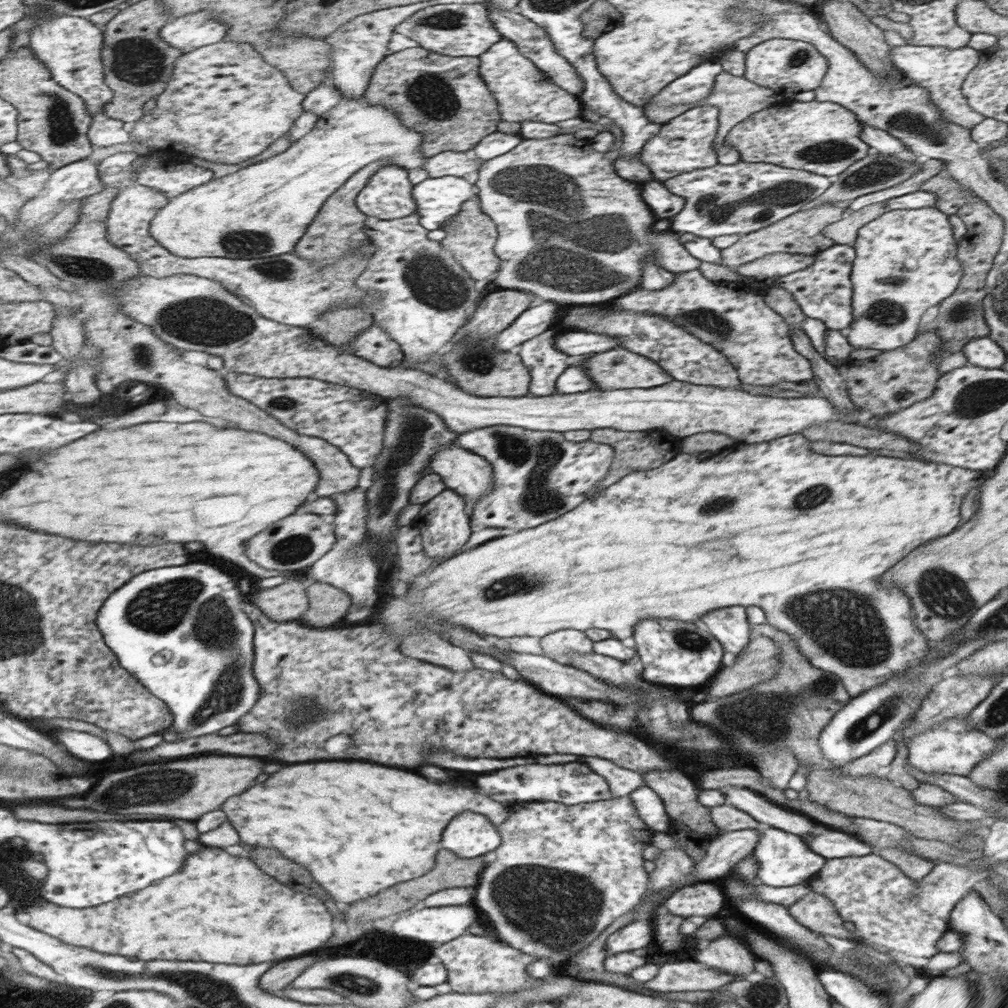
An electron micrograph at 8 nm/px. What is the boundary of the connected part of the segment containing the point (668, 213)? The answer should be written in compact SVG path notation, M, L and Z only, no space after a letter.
M650 178L648 182L642 182L641 188L646 202L652 207L654 214L658 215L658 222L654 225L657 232L671 230L672 219L682 211L686 200L682 196L672 194L662 182Z

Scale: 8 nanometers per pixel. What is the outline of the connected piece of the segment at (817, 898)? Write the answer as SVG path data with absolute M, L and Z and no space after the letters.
M810 890L806 896L787 909L797 923L818 935L836 936L836 938L845 938L850 941L860 940L856 932L846 930L842 926L842 918L838 916L837 908L824 894Z

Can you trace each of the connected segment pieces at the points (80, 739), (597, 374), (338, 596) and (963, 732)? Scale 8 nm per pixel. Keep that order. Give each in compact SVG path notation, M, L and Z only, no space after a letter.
M58 729L58 736L53 736L70 752L84 760L108 760L116 755L114 748L104 737L70 729Z
M622 346L613 350L606 350L598 354L590 355L585 362L589 370L589 376L596 382L599 390L615 389L654 389L656 386L668 385L674 380L673 375L664 370L660 364L652 359L638 355L634 351L625 350Z
M332 584L310 586L310 614L300 618L310 626L334 626L346 618L350 596Z
M968 714L966 716L956 716L948 718L942 724L914 736L907 743L909 755L907 762L910 766L926 774L954 774L960 776L969 776L971 770L994 748L995 738L986 736L983 732L972 730L968 726Z

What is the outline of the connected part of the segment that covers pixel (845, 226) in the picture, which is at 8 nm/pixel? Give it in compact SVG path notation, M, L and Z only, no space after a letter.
M885 202L872 204L846 214L840 222L834 222L825 230L825 236L831 238L836 244L854 245L857 239L858 230L872 222L874 218L882 216L886 211Z

